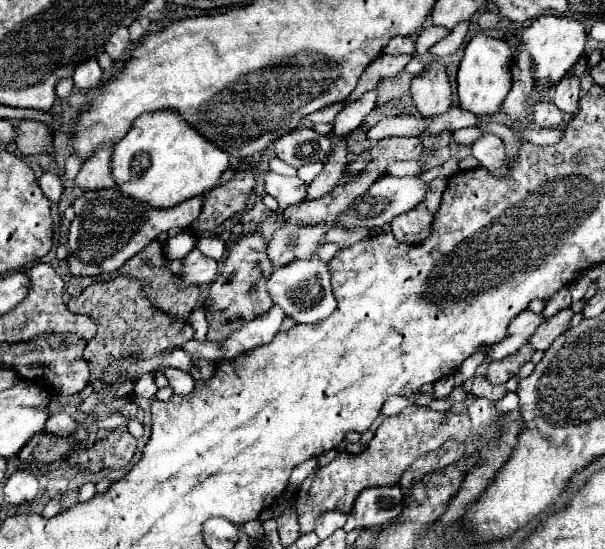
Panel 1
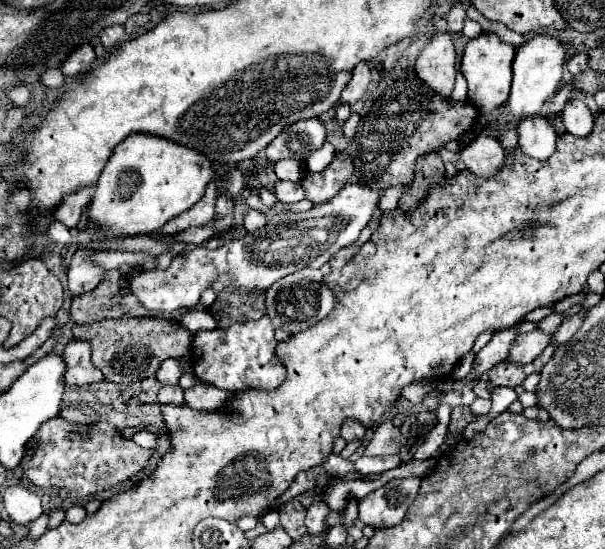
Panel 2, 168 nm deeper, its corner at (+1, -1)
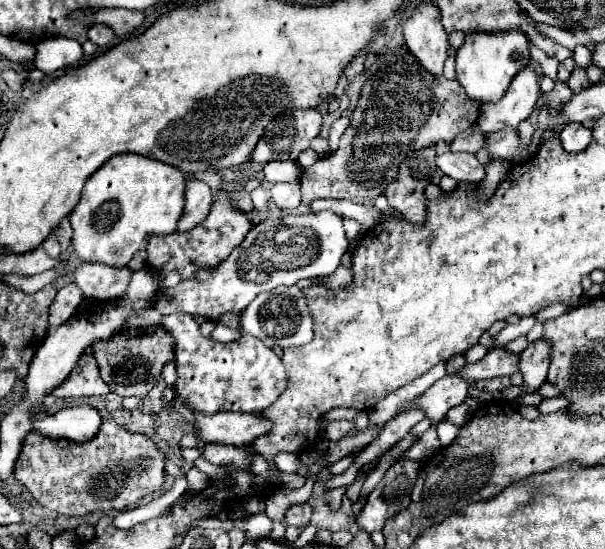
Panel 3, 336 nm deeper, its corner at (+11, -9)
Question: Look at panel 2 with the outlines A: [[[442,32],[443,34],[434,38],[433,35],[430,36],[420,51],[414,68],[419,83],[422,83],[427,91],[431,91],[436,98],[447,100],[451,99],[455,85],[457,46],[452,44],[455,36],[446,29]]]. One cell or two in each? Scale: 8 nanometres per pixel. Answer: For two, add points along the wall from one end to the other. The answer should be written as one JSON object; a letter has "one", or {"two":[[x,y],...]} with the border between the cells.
{"A":"one"}

